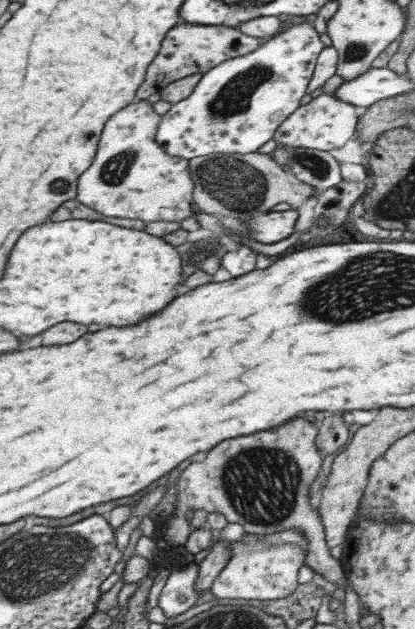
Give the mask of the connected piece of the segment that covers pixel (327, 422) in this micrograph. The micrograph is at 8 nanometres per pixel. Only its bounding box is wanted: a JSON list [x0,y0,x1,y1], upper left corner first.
[314,414,348,458]

